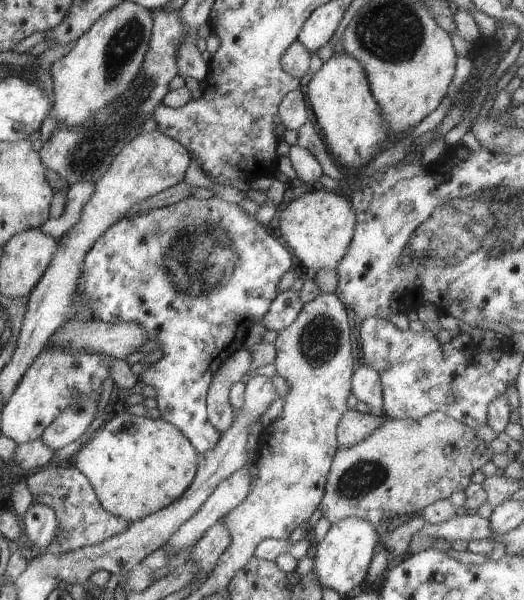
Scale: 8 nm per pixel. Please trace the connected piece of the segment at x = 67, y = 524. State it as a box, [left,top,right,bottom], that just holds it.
[24,464,130,552]

